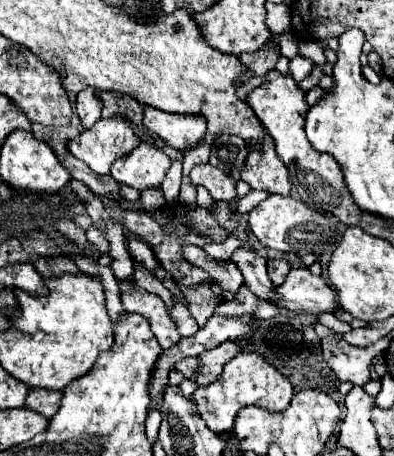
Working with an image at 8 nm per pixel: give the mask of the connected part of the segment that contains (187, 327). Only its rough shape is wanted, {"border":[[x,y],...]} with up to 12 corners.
{"border":[[174,295],[168,315],[180,337],[198,331],[188,307]]}

